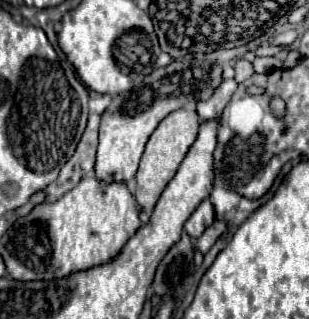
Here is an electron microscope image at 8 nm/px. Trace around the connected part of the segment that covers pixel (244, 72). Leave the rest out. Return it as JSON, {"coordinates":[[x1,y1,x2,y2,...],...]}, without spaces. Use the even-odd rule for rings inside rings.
{"coordinates":[[246,59,238,61,238,63,236,63,236,81,244,81,244,79,248,79,250,75,254,75,252,63,246,61]]}

